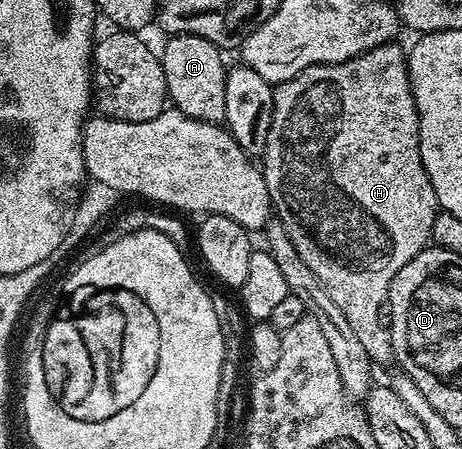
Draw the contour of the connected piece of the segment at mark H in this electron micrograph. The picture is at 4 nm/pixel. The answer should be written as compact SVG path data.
M395 41L383 43L380 47L374 47L340 63L322 63L316 67L310 67L297 73L297 77L278 84L273 93L273 121L269 129L267 148L263 150L261 156L261 170L278 222L282 223L289 233L289 239L293 241L297 253L301 253L301 259L305 261L305 265L309 265L309 269L317 273L317 279L321 281L321 285L325 285L329 297L333 297L337 309L345 313L345 321L349 321L353 334L361 340L361 345L365 348L365 353L369 353L372 364L379 366L380 363L383 367L392 366L395 363L391 332L385 322L385 304L389 289L393 285L393 277L397 277L397 273L401 273L401 269L409 265L409 261L413 261L413 257L417 257L417 253L421 253L423 248L428 246L435 216L440 210L437 197L433 193L433 185L421 161L419 114L411 88L411 73L407 68L408 52L404 48L402 51L397 44L398 42Z

